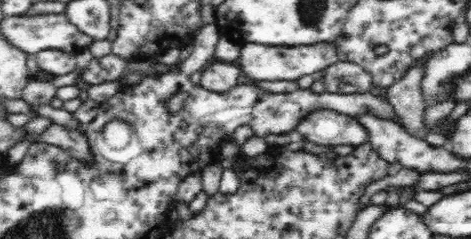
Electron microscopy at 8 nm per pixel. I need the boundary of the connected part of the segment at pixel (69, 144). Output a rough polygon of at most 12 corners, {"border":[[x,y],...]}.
{"border":[[52,124],[34,142],[62,147],[89,161],[90,141],[83,133]]}

